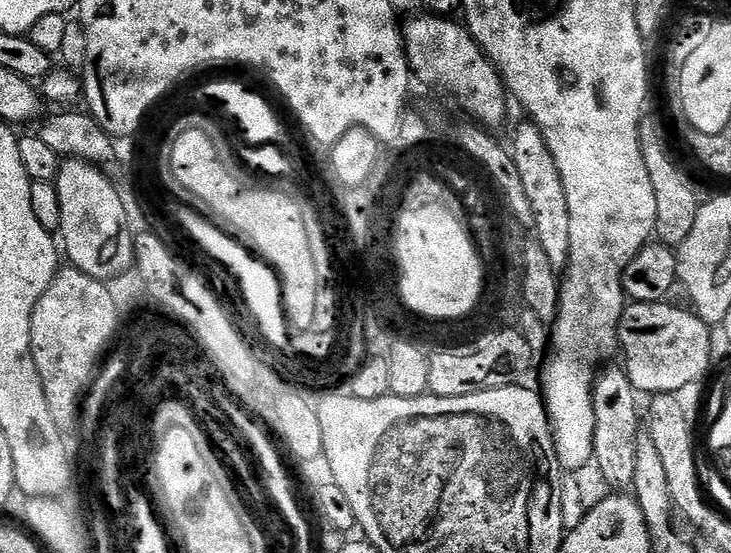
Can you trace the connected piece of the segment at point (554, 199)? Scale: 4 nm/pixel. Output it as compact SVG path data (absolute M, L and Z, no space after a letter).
M523 122L516 128L512 136L510 151L531 209L534 210L535 243L546 250L546 258L550 258L550 266L557 274L568 267L570 258L570 206L566 203L566 190L562 186L562 174L558 174L558 162L554 162L554 154L550 154L547 142L542 138L538 126L531 122Z

